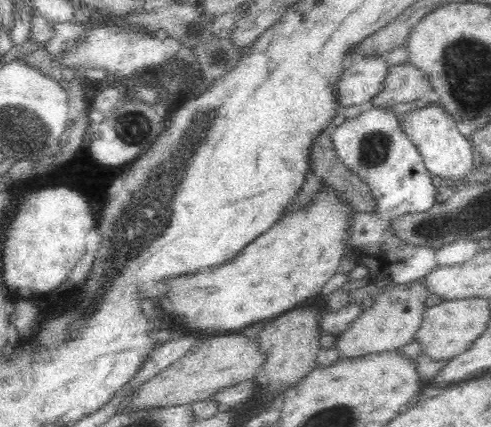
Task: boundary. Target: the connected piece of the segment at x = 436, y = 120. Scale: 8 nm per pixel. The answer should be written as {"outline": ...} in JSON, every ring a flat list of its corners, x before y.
{"outline":[[437,103,429,104,400,115,400,127,417,146,425,167,431,176,461,179,473,169,473,154,468,136,461,135,457,122]]}

